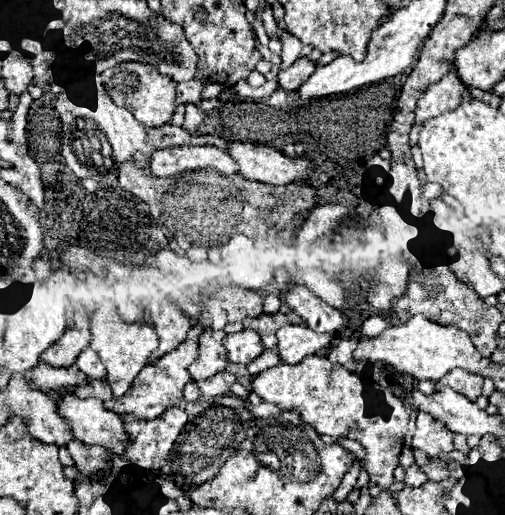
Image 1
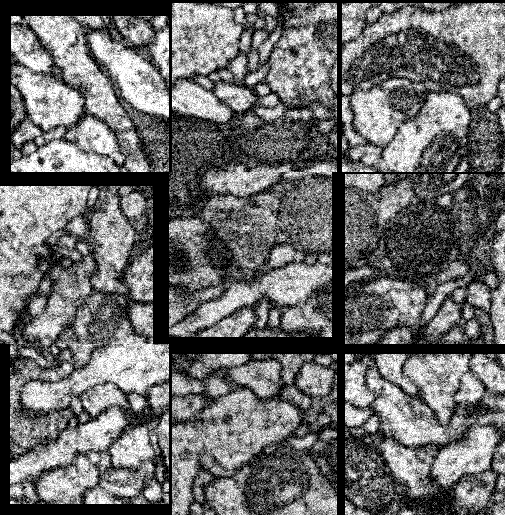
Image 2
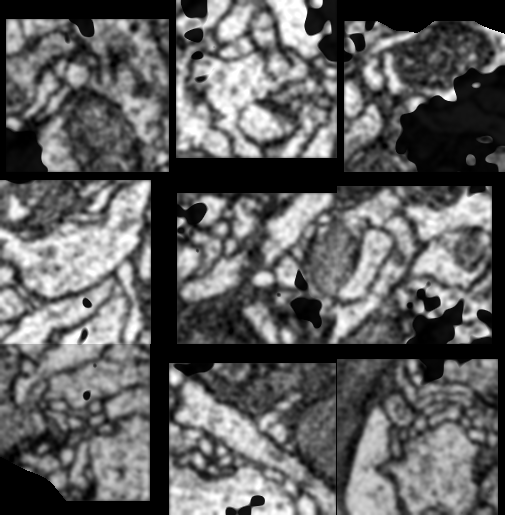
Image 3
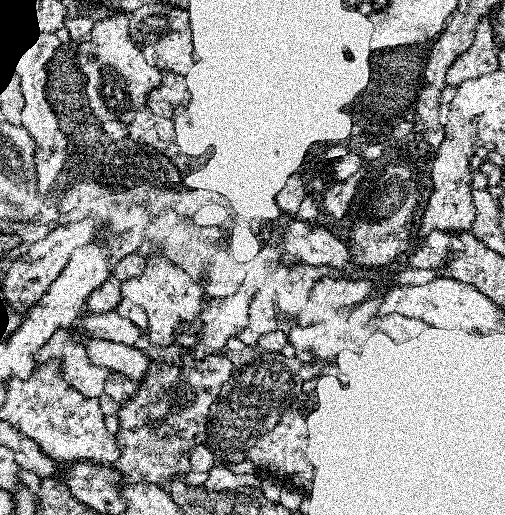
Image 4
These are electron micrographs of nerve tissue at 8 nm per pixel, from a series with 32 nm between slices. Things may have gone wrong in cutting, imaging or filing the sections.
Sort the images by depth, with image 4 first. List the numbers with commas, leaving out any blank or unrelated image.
4, 3, 1, 2

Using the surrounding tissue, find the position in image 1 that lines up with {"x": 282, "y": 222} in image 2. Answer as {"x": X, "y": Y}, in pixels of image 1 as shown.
{"x": 240, "y": 213}

